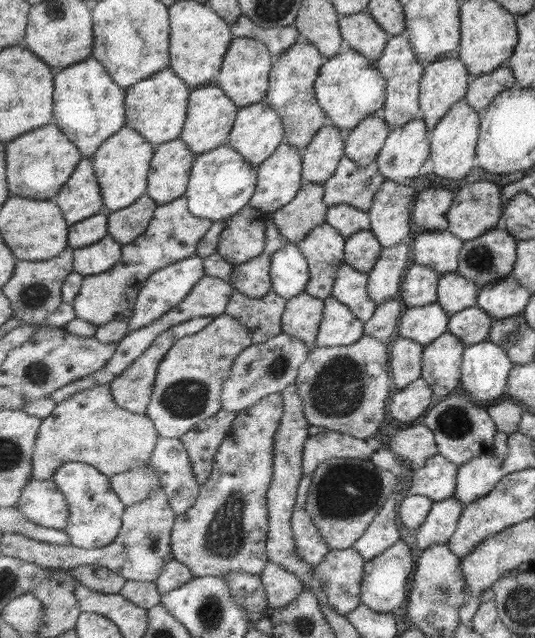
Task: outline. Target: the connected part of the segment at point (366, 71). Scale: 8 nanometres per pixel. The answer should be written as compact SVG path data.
M345 47L338 55L328 58L320 69L316 84L316 98L330 118L330 123L350 132L372 114L378 114L387 102L387 80L371 61L357 49Z

